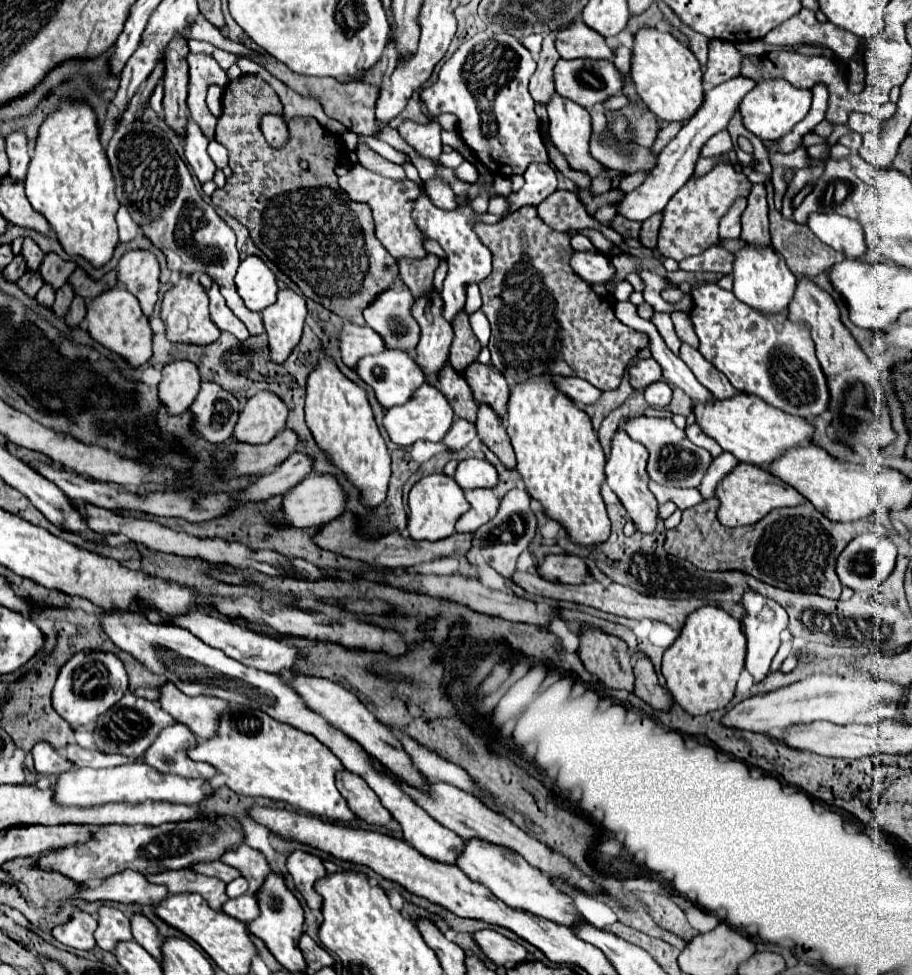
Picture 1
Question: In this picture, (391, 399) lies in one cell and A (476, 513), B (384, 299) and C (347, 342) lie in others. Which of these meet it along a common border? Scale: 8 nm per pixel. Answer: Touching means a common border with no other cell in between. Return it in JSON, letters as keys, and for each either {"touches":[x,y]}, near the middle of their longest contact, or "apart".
{"A":"apart","B":{"touches":[398,349]},"C":{"touches":[367,355]}}

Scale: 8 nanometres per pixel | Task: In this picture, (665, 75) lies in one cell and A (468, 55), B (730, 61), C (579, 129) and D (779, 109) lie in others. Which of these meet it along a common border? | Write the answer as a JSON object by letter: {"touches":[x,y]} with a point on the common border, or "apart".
{"A":"apart","B":{"touches":[702,78]},"C":"apart","D":"apart"}

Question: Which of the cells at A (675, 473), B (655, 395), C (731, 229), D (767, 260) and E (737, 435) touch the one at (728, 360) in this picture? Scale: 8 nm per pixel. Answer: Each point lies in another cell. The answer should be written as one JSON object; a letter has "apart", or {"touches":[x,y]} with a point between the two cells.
{"A":"apart","B":"apart","C":"apart","D":{"touches":[752,307]},"E":{"touches":[775,407]}}

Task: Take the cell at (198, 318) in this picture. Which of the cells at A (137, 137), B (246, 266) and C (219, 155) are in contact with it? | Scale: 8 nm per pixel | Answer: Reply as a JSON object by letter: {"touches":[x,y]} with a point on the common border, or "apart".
{"A":{"touches":[188,275]},"B":"apart","C":"apart"}

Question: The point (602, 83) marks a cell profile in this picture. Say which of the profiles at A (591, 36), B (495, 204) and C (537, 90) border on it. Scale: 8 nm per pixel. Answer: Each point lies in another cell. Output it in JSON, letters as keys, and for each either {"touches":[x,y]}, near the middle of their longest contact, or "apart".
{"A":{"touches":[586,58]},"B":"apart","C":{"touches":[552,76]}}

